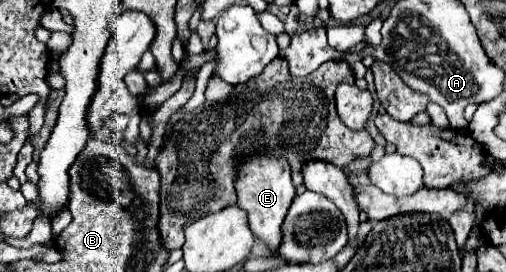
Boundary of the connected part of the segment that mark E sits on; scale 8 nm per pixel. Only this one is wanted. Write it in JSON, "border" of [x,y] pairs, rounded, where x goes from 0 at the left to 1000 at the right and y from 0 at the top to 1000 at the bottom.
{"border":[[[498,570],[498,585],[490,585],[490,599],[482,599],[474,621],[474,658],[466,658],[466,710],[470,754],[490,783],[494,849],[518,879],[538,938],[545,938],[557,893],[557,820],[585,717],[569,599],[561,599],[561,585],[538,585],[534,570]]]}

